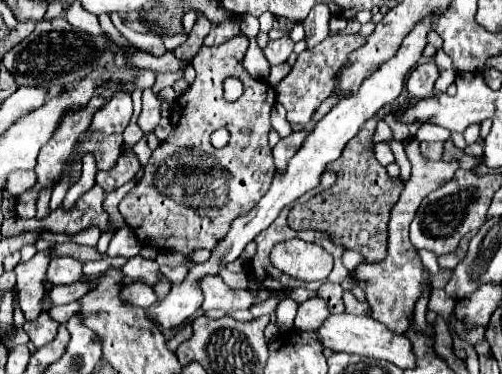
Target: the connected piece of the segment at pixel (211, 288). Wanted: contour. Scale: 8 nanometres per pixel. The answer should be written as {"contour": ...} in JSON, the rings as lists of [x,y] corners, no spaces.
{"contour":[[[203,277],[201,289],[203,289],[203,295],[205,295],[201,309],[203,311],[223,309],[225,313],[249,309],[255,303],[267,301],[269,295],[271,295],[271,291],[263,289],[263,287],[259,287],[257,297],[249,289],[231,289],[221,281],[221,277]]]}

